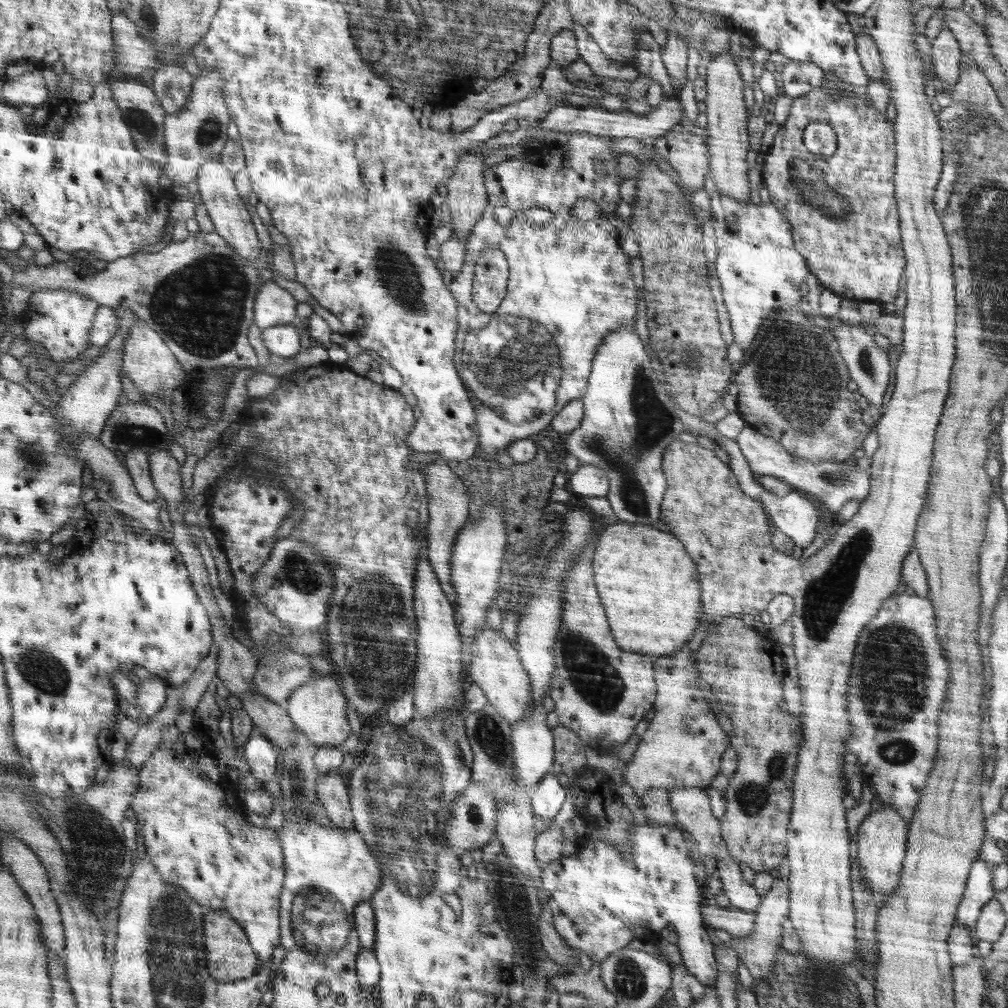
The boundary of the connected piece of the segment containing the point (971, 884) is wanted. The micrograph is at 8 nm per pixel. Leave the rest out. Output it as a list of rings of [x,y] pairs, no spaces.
[[[980,859],[972,866],[971,877],[968,878],[967,890],[959,906],[958,924],[972,930],[977,923],[982,907],[993,899],[992,869],[985,860]]]

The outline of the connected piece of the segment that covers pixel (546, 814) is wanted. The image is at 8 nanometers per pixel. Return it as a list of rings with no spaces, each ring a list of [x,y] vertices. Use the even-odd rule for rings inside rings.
[[[553,773],[543,778],[531,795],[532,810],[543,820],[552,820],[567,798],[567,789],[562,787],[559,778]]]

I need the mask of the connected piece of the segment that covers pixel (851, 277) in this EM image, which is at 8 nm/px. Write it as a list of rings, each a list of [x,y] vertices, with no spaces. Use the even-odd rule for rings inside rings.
[[[822,83],[820,84],[820,87],[816,87],[812,93],[792,100],[793,103],[791,104],[788,118],[780,124],[773,144],[770,145],[769,150],[766,154],[764,154],[764,166],[761,172],[761,178],[765,187],[768,189],[771,198],[769,202],[777,207],[788,219],[790,219],[794,230],[795,245],[799,249],[799,253],[802,254],[803,257],[810,263],[812,274],[818,278],[820,284],[825,289],[835,292],[843,299],[854,299],[859,302],[860,298],[862,298],[862,300],[878,300],[878,304],[893,303],[894,298],[896,298],[896,296],[898,296],[898,292],[900,292],[900,278],[902,278],[902,270],[906,268],[900,234],[899,214],[897,211],[896,200],[894,200],[895,181],[894,178],[892,178],[892,176],[894,176],[894,158],[896,158],[896,152],[894,152],[895,128],[892,128],[892,124],[890,124],[888,120],[884,120],[884,116],[882,116],[880,112],[876,112],[876,108],[866,106],[866,102],[864,102],[862,98],[858,98],[858,96],[848,96],[848,98],[844,98],[844,94],[848,94],[848,92],[846,92],[846,90],[839,91],[836,97],[830,97],[830,95],[826,95],[824,83]],[[811,122],[823,122],[829,124],[835,130],[838,150],[834,152],[834,155],[821,158],[816,154],[809,153],[808,148],[804,146],[804,129],[805,126],[808,126]],[[841,206],[845,210],[852,206],[852,212],[850,212],[846,218],[840,218],[840,213],[844,211]]]

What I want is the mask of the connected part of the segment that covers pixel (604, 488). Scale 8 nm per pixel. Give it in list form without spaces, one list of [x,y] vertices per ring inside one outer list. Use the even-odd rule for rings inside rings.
[[[580,464],[576,472],[569,475],[567,489],[572,494],[578,494],[578,497],[606,497],[610,493],[610,479],[600,467]]]

